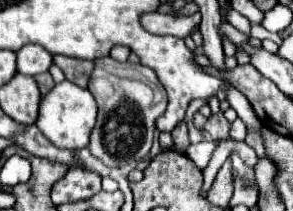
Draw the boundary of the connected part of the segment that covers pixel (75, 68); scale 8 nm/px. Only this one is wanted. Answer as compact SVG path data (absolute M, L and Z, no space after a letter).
M54 55L54 63L64 71L66 79L80 85L80 87L88 87L88 79L90 73L94 69L92 61L82 61L82 59L74 59L74 57L64 57L64 55Z

